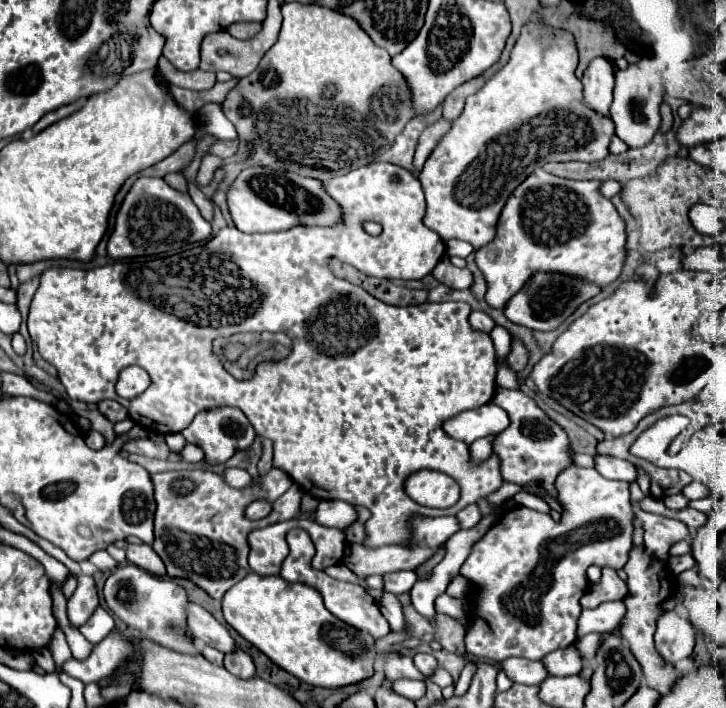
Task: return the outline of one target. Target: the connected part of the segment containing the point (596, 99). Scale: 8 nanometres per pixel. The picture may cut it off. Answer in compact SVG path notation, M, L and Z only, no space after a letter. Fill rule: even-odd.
M595 57L583 73L585 103L603 115L609 115L609 105L613 99L613 65L605 57Z

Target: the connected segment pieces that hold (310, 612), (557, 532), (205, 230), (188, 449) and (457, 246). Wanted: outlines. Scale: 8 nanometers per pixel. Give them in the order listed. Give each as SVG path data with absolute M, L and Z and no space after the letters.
M251 571L225 593L223 615L243 639L265 653L275 665L313 687L339 689L361 683L373 675L377 657L375 639L335 619L313 587L287 583L279 575L261 577Z
M567 467L555 481L559 491L559 501L563 505L561 521L555 523L551 515L537 513L533 509L515 507L507 511L499 523L475 543L471 555L461 567L461 575L467 577L479 591L479 601L471 613L471 625L465 633L466 651L478 659L525 657L543 659L547 653L565 649L575 643L577 619L581 613L579 599L587 591L587 569L591 565L623 569L629 551L633 547L633 509L629 501L627 481L609 481L601 477L595 469Z
M139 177L127 193L119 213L115 231L111 233L107 253L111 259L133 259L145 255L179 253L183 247L211 237L211 225L201 217L189 193L181 193L157 177Z
M187 443L179 453L177 453L183 461L187 461L187 463L199 463L199 461L203 461L203 449L201 447L195 447L195 445L191 445L191 443Z
M447 241L447 255L449 257L453 257L453 255L467 257L469 253L473 253L473 247L469 243L465 243L465 241Z

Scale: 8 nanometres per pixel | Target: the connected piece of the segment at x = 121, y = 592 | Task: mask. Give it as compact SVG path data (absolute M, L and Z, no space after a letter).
M127 563L111 569L103 587L103 595L109 609L117 617L121 617L127 625L135 625L143 633L143 637L155 639L163 647L171 647L175 651L185 651L189 655L197 653L197 647L193 639L187 635L187 625L185 625L187 595L185 589L175 581L161 579L157 575L151 575L149 571L143 571Z

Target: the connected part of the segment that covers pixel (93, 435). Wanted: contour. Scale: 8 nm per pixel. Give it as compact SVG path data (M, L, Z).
M92 429L85 433L84 439L87 445L93 450L99 450L105 446L104 437Z

